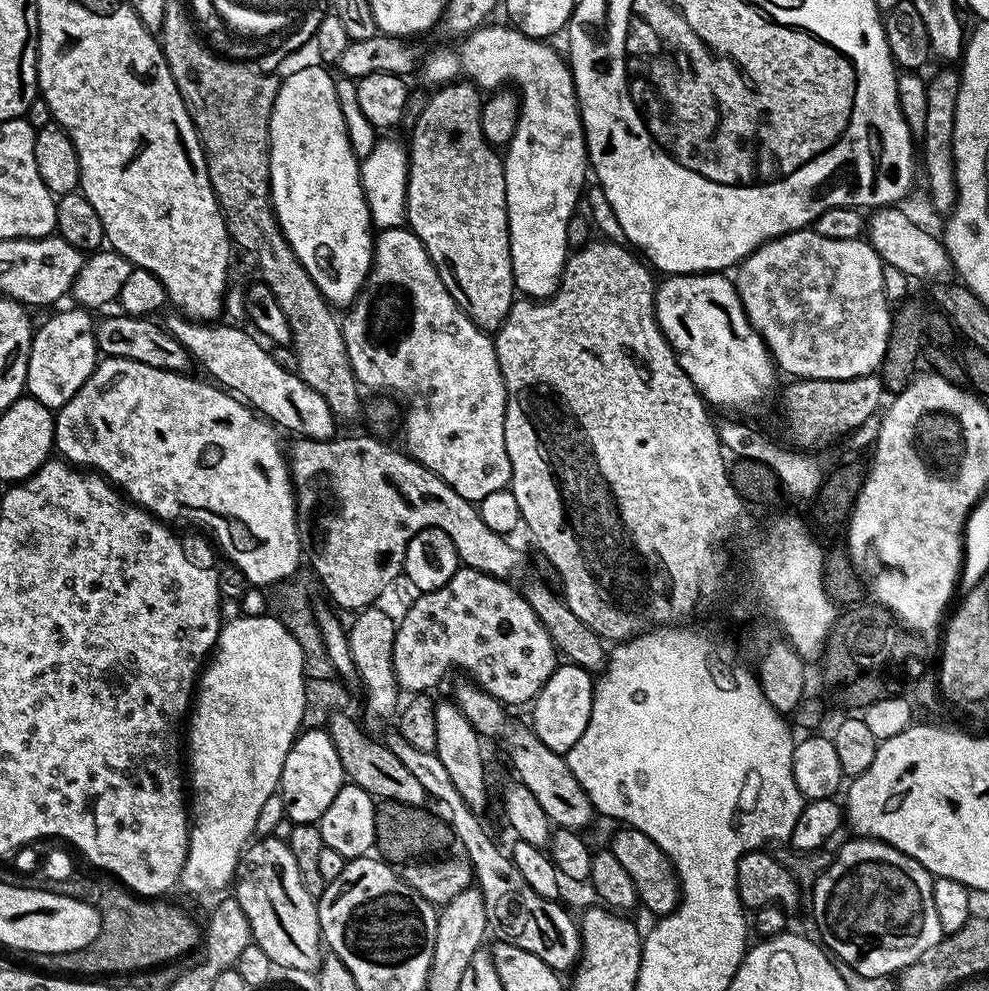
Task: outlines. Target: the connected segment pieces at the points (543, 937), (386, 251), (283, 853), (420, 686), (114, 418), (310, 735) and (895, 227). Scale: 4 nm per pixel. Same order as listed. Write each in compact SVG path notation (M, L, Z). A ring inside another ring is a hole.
M398 730L386 737L388 749L398 754L406 770L422 782L422 790L425 797L434 799L440 803L439 811L442 813L448 825L452 828L453 837L464 847L463 855L472 865L475 887L480 889L482 902L486 906L486 918L488 930L497 941L505 944L513 944L522 950L530 950L530 954L538 954L546 966L553 968L557 974L567 973L575 969L580 958L580 930L577 921L563 908L560 900L547 900L542 894L534 894L526 878L518 874L518 866L514 866L511 855L507 851L500 852L500 848L488 837L484 824L477 813L462 802L462 794L454 790L454 782L450 782L450 773L442 762L438 762L435 752L423 752L414 750L406 738Z
M411 228L383 229L375 237L374 251L372 253L372 269L368 272L368 278L364 281L364 287L359 296L352 301L348 312L342 316L342 327L344 330L344 341L346 342L346 354L350 358L350 366L354 370L357 380L365 389L376 388L377 393L391 394L393 397L402 399L408 403L408 413L404 416L404 440L408 443L407 451L413 460L429 468L434 474L438 474L450 487L462 498L478 502L486 498L486 494L494 494L498 490L509 487L512 483L512 471L510 470L510 458L506 454L506 430L504 429L504 415L506 414L506 386L498 366L496 357L496 346L493 337L487 332L483 332L479 326L467 316L454 302L450 290L442 282L430 254L426 254L426 246Z
M271 835L256 838L244 849L236 866L234 877L234 898L242 906L242 911L250 922L252 939L262 946L272 959L277 969L289 968L292 972L315 973L322 959L322 937L320 923L316 913L317 901L302 886L302 874L298 874L298 862L294 862L294 854L290 854L290 846L286 840L279 840Z
M462 566L446 586L415 597L417 600L405 610L404 617L399 617L394 638L394 674L405 693L427 693L447 672L461 668L467 679L505 706L527 705L535 700L558 666L558 651L538 615L508 584L507 579Z
M110 356L101 359L87 382L72 395L70 402L66 402L55 413L55 451L73 466L83 466L85 469L95 470L105 480L118 486L119 491L123 492L132 503L145 508L147 512L157 516L160 520L165 522L189 520L190 523L205 528L205 530L200 530L211 537L219 551L220 548L224 551L225 558L249 580L247 582L249 585L265 586L264 584L276 584L279 580L288 580L295 574L296 567L300 564L302 528L298 523L296 494L292 486L292 474L286 459L286 448L285 445L280 445L281 433L275 424L265 420L263 416L253 411L249 405L233 393L209 382L207 379L204 380L195 380L192 374L183 372L154 370L154 366L146 366L142 362L130 362L126 358Z
M323 727L301 731L292 744L290 754L282 766L278 793L285 804L284 815L293 824L315 824L320 816L334 802L334 794L346 782L344 767L334 750L334 742Z
M889 206L877 208L867 217L866 220L866 239L872 245L873 250L880 256L885 264L894 266L895 269L902 270L903 274L913 281L924 280L923 282L944 282L953 275L952 259L948 251L944 249L944 241L939 235L927 232L920 224L915 224L906 213L903 207Z

